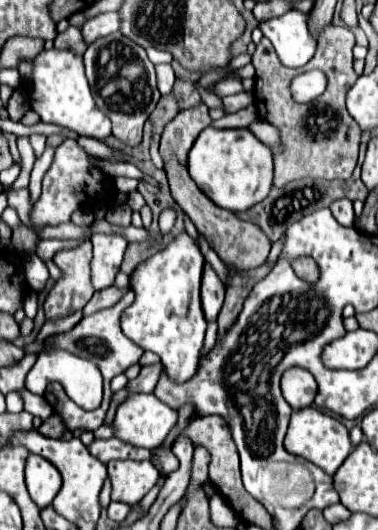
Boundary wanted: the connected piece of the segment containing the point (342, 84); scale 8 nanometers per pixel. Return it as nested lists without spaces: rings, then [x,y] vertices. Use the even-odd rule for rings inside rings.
[[[327,25],[321,31],[317,53],[313,59],[299,69],[283,67],[271,41],[261,39],[253,55],[255,67],[255,107],[261,121],[267,121],[279,131],[279,149],[273,149],[275,159],[275,187],[283,187],[295,179],[303,177],[325,177],[325,179],[349,179],[357,165],[357,151],[361,145],[361,129],[355,119],[345,109],[345,93],[357,81],[353,71],[353,49],[355,37],[347,27]],[[319,69],[327,75],[327,89],[321,97],[309,105],[297,105],[291,97],[291,81],[299,73]]]

